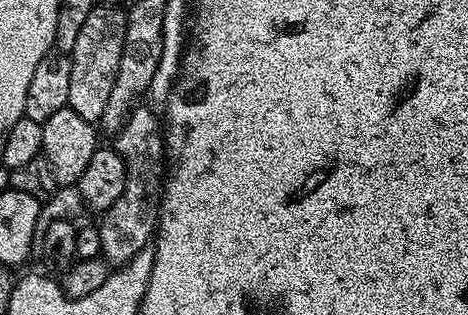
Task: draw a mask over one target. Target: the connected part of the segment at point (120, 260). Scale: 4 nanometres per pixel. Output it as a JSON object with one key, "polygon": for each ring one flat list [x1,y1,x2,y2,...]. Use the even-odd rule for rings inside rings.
{"polygon":[[143,108,134,109,125,127,121,127,121,131,113,137,113,147,125,163,125,191,121,191,121,199,117,199,117,203,113,203,113,207,109,207,102,214,103,221,98,222,103,248,101,257,111,267,128,265,141,250,148,248,152,244,159,223,159,202,165,180,165,133,161,128,160,118,159,121,155,118,156,110]]}

